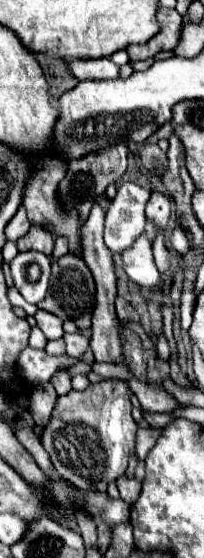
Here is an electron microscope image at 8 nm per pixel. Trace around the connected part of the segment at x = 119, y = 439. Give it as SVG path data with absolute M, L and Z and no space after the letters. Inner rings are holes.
M103 379L85 391L71 391L57 399L53 415L43 429L41 445L63 479L85 491L105 491L111 481L125 473L129 457L135 453L137 423L131 417L133 395L127 381Z

